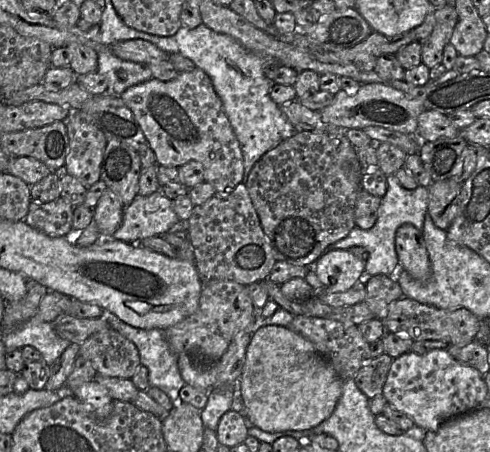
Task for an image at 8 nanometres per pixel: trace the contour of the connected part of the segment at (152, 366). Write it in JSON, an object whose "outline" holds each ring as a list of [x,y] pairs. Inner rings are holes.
{"outline":[[[104,310],[103,312],[107,315],[111,327],[136,346],[140,363],[148,370],[149,385],[165,392],[174,406],[180,402],[179,392],[186,384],[180,374],[177,357],[165,338],[164,330],[132,327],[113,313]]]}

